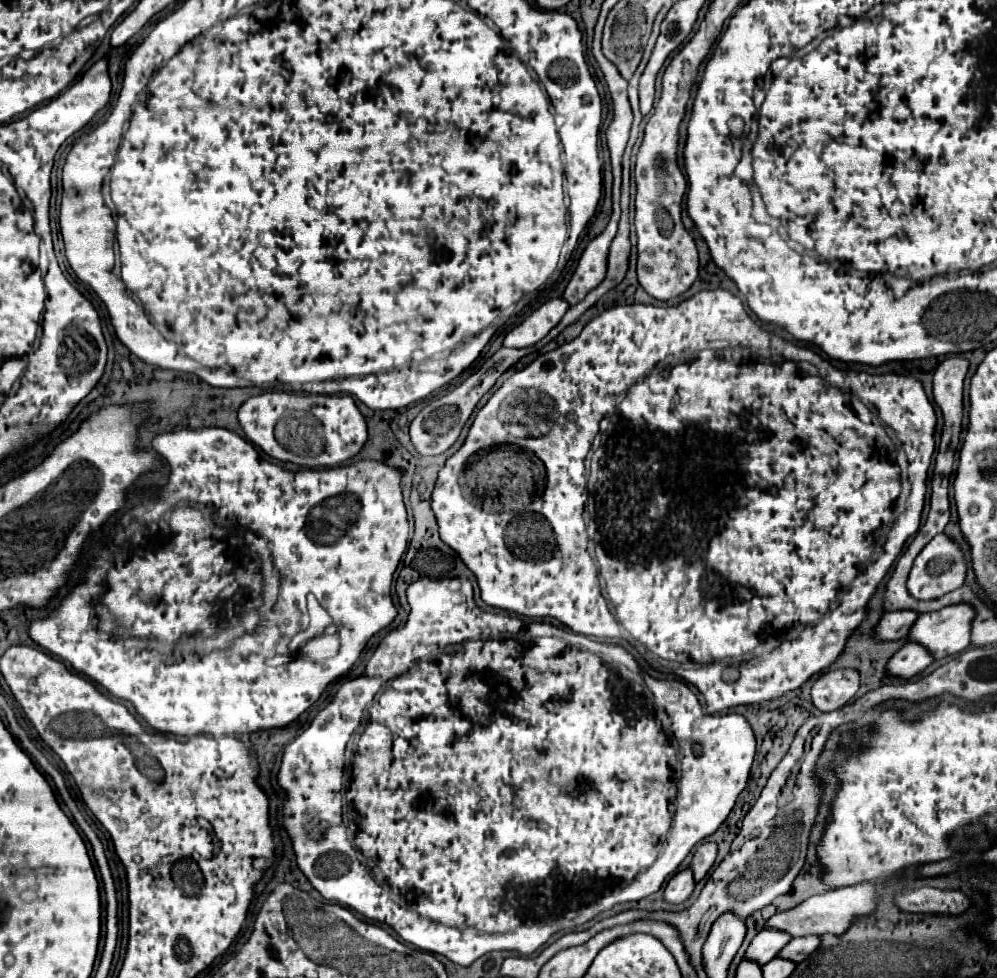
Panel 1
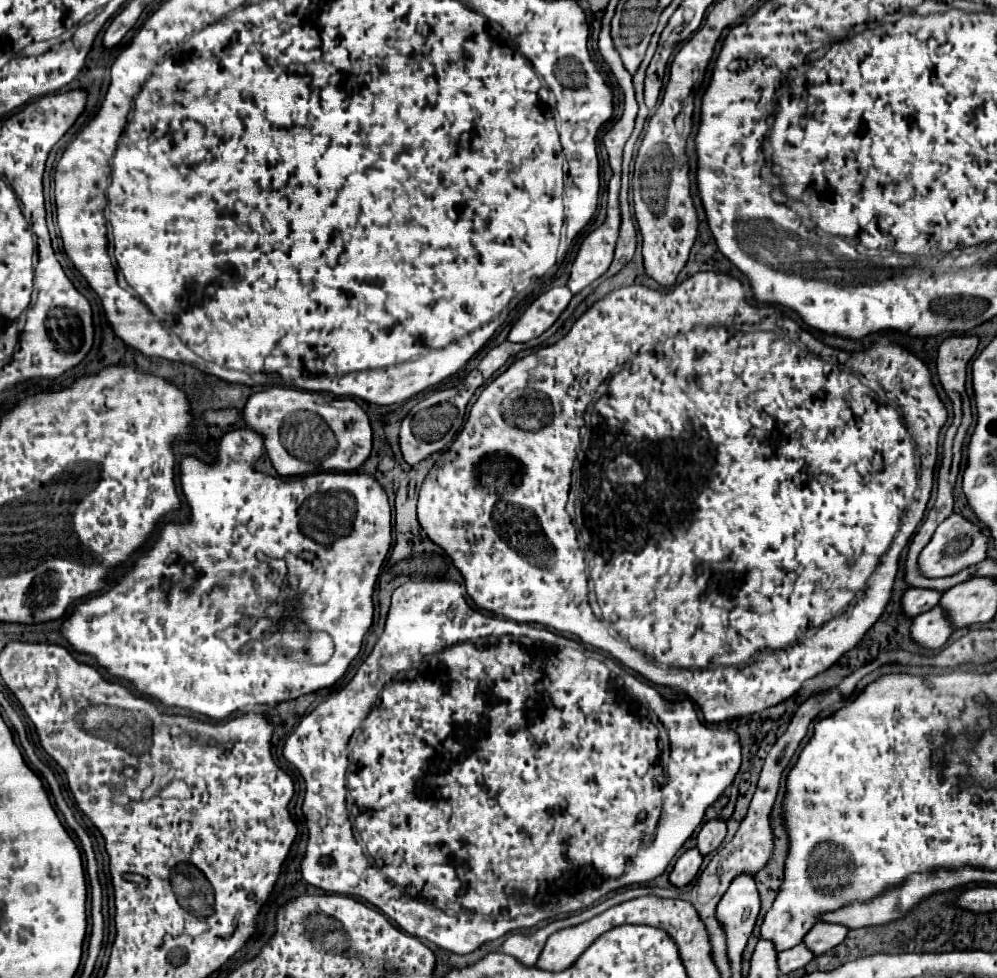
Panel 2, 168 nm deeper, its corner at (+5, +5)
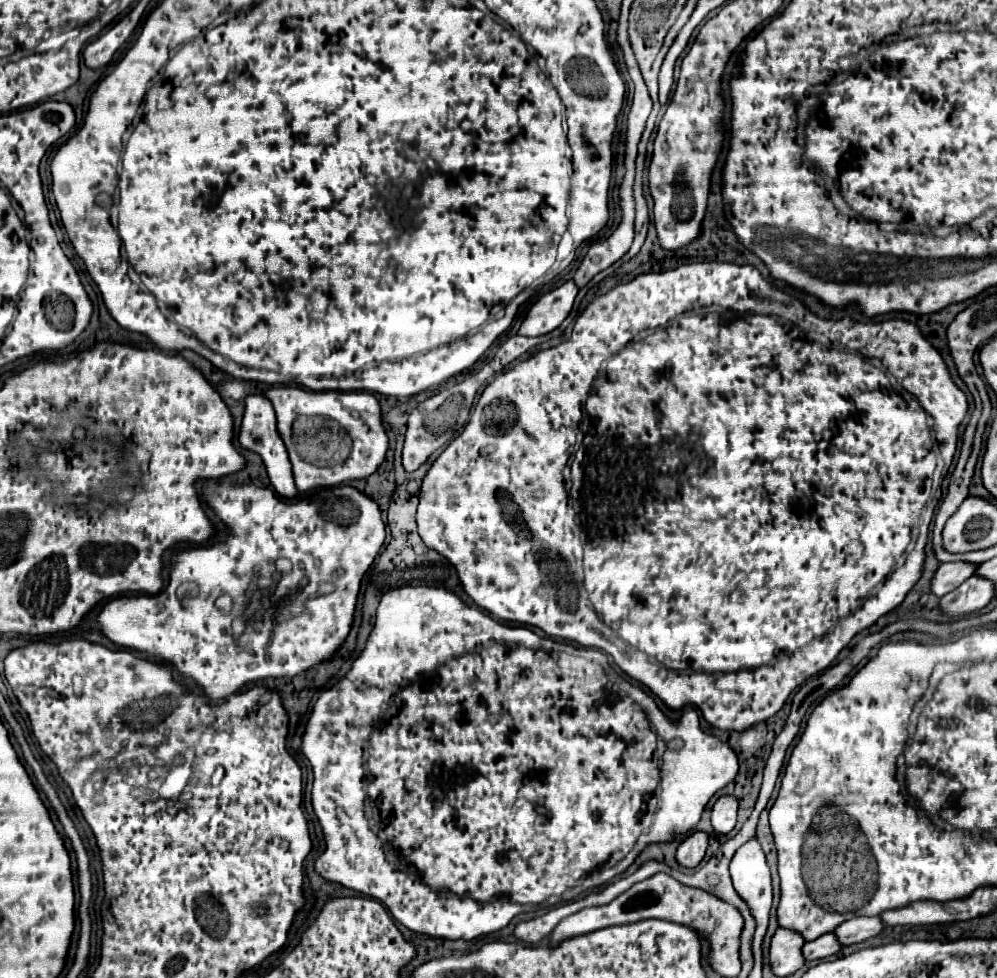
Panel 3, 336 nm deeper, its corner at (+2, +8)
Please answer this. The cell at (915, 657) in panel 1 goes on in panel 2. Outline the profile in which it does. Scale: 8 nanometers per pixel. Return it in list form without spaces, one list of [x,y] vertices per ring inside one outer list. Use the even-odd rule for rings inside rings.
[[[939,605],[915,617],[911,623],[911,639],[921,649],[929,649],[929,651],[941,649],[951,633],[953,629],[949,621],[943,617],[943,609]]]

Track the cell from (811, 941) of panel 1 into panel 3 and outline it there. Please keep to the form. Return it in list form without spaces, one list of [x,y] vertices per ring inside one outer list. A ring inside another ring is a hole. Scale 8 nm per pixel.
[[[874,916],[874,918],[852,918],[852,920],[846,920],[842,926],[838,926],[834,930],[834,934],[838,936],[838,940],[844,946],[850,946],[850,944],[864,942],[868,938],[874,938],[874,936],[882,934],[884,928],[886,928],[886,924],[882,922],[880,916]]]

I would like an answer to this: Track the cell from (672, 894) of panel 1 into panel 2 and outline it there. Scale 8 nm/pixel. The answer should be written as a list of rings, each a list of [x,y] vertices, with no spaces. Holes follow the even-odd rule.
[[[697,849],[685,851],[685,853],[677,859],[677,863],[675,863],[675,867],[673,867],[671,875],[669,875],[671,885],[673,885],[673,887],[685,887],[685,885],[689,885],[689,883],[693,881],[693,877],[697,875],[699,867],[701,867],[701,861],[703,861],[703,859],[701,859],[701,855],[699,855]]]

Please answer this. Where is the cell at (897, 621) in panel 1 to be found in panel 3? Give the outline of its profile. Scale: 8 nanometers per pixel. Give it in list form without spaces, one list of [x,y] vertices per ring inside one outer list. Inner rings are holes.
[[[944,562],[932,578],[932,594],[942,598],[944,594],[956,590],[964,580],[968,580],[976,572],[976,568],[978,564],[972,562]]]

